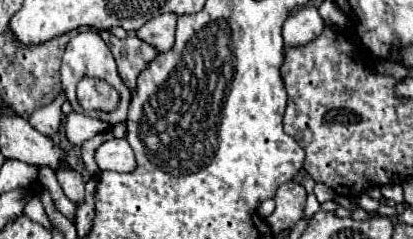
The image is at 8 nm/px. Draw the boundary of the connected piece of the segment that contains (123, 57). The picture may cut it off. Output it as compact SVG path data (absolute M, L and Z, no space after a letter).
M99 29L97 33L111 49L123 83L133 91L135 83L137 83L137 75L149 61L153 61L157 57L157 51L151 45L147 45L145 41L139 41L135 37L135 33L129 33L127 39L117 39L107 29Z

